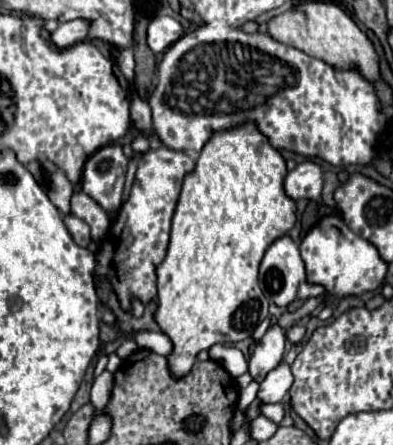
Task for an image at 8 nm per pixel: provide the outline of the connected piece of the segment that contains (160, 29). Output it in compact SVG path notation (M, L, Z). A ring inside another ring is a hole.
M155 17L149 23L147 43L149 43L153 53L163 53L165 49L169 49L183 35L185 35L185 29L181 27L181 23L177 19L173 19L173 17Z

